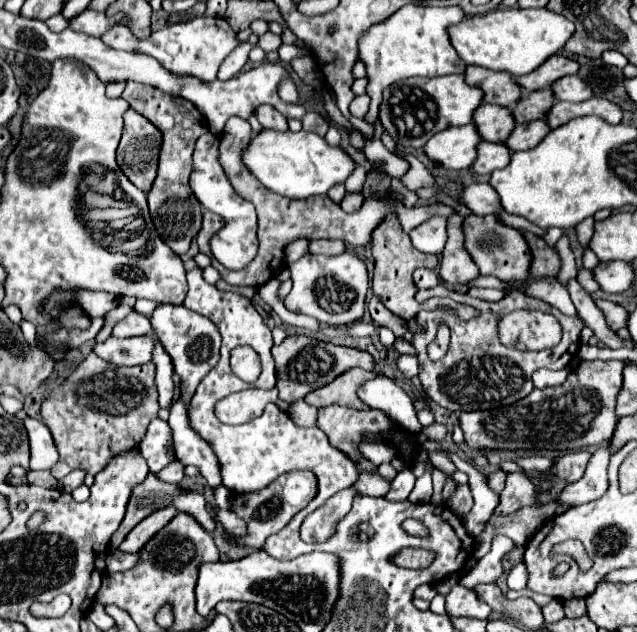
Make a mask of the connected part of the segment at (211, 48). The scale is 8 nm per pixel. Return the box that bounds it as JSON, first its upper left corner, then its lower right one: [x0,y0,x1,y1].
[102,18,238,80]

